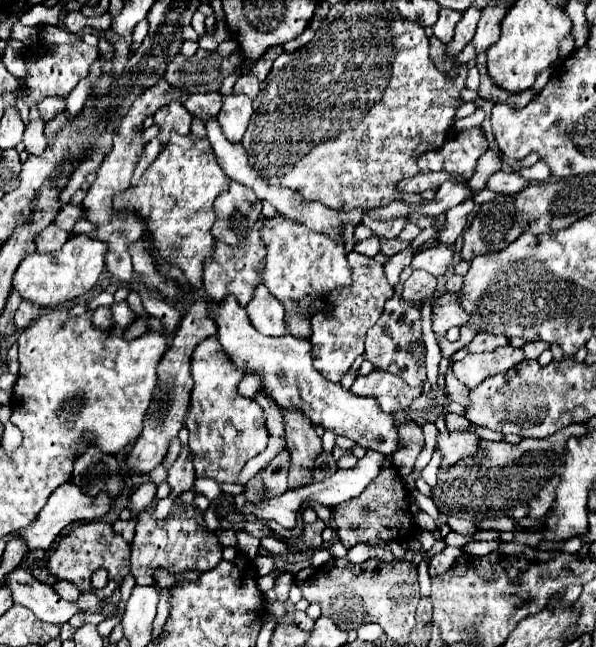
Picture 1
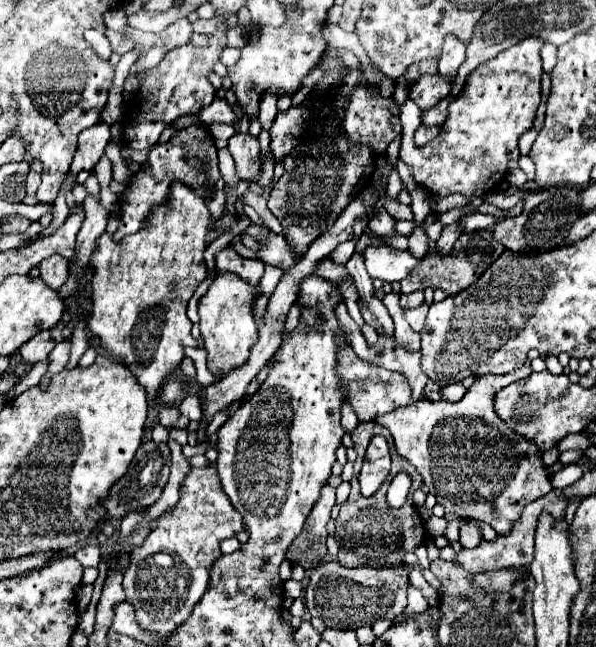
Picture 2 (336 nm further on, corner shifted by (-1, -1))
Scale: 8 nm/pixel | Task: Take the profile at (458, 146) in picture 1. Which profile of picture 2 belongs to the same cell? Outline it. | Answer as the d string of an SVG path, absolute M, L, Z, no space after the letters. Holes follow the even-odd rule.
M533 37L523 39L511 49L505 49L497 57L489 59L489 63L483 63L481 67L477 67L477 71L473 71L459 99L449 105L449 117L443 123L443 133L421 149L419 147L405 149L405 157L401 153L401 159L413 165L413 175L419 185L429 189L433 195L461 193L471 201L473 197L487 195L505 179L507 163L519 157L517 139L521 133L531 129L535 111L539 107L541 75L543 75L541 55L539 55L541 47L543 47L541 39L533 39Z

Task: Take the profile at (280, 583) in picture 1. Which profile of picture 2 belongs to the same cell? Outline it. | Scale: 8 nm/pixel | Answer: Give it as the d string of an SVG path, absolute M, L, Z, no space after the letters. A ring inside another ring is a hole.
M339 561L319 565L305 591L305 605L313 617L323 619L325 627L331 629L359 629L373 625L379 619L393 619L407 607L409 571L405 563L391 567L355 567L347 569Z

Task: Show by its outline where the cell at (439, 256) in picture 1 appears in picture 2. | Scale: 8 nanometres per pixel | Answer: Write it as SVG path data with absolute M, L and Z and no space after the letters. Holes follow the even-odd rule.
M367 247L365 249L365 265L367 273L381 281L401 281L405 279L413 267L417 267L419 259L415 259L409 251L397 251L393 247Z

